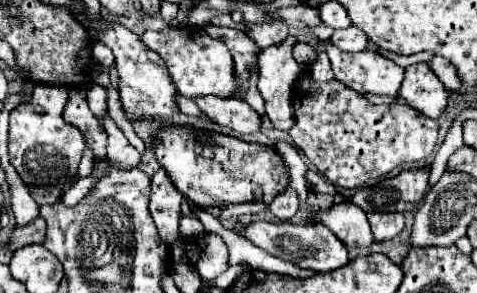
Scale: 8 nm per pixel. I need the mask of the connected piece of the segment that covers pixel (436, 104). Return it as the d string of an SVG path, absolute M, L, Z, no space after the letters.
M417 63L405 67L405 79L399 89L399 97L403 97L407 105L415 107L423 115L439 119L447 105L449 91L435 77L429 63Z

